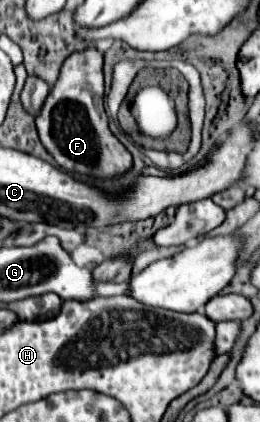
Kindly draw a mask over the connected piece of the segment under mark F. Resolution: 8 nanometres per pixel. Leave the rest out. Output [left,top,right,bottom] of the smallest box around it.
[37,48,133,178]

